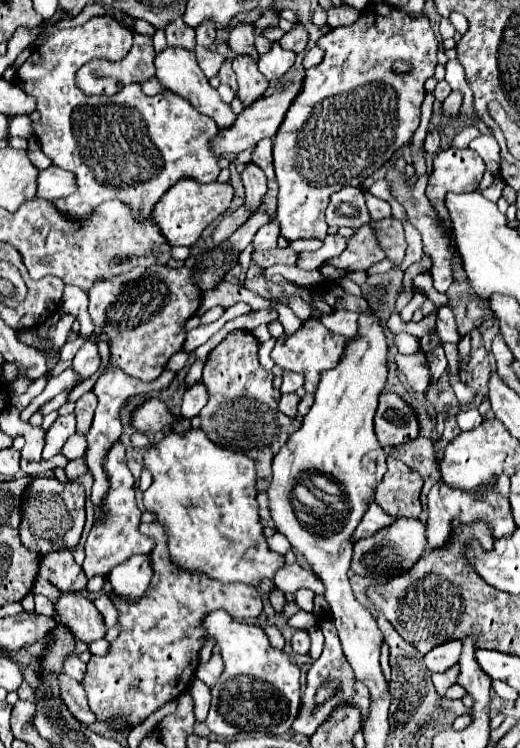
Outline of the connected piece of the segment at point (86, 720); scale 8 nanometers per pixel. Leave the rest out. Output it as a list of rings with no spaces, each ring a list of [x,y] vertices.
[[[60,674],[60,698],[82,724],[86,726],[96,724],[96,716],[92,714],[92,710],[88,710],[88,698],[84,694],[82,684],[68,678],[66,674]]]

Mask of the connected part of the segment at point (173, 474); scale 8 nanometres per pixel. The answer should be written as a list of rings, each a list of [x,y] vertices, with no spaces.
[[[190,430],[184,436],[164,432],[164,438],[146,450],[144,466],[154,478],[152,486],[144,492],[144,506],[148,512],[156,514],[156,522],[164,526],[168,552],[176,566],[198,574],[208,574],[208,578],[216,578],[224,584],[242,582],[250,586],[258,586],[262,578],[272,580],[276,570],[284,566],[284,556],[268,548],[266,536],[262,532],[264,526],[260,524],[258,516],[256,468],[252,458],[240,452],[222,450],[212,444],[202,430]]]

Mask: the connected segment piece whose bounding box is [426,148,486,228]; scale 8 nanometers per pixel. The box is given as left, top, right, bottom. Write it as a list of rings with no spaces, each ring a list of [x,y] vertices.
[[[448,148],[436,154],[426,196],[432,202],[436,214],[440,214],[440,222],[444,222],[444,226],[450,228],[444,196],[450,192],[456,194],[456,192],[478,190],[484,168],[486,168],[484,160],[470,148],[466,150]]]

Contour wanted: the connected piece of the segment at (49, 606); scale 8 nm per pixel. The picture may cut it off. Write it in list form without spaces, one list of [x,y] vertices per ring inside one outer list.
[[[35,595],[35,609],[37,614],[45,616],[53,616],[55,609],[54,604],[43,595]]]

